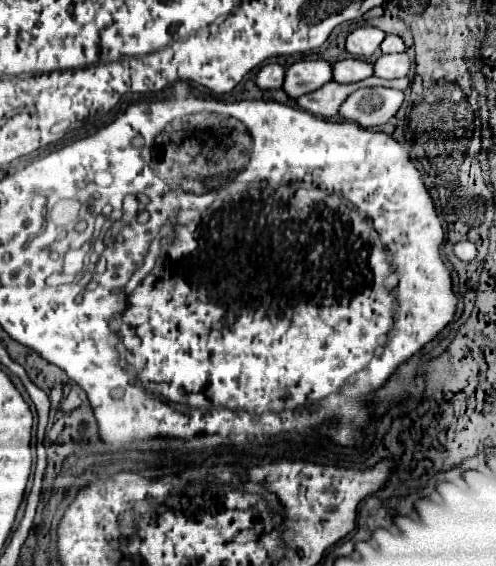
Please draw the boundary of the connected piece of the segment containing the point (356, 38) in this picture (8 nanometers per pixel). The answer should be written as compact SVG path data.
M371 26L357 28L347 36L345 48L353 56L369 56L379 48L383 38L385 38L385 32L379 28L371 28Z

